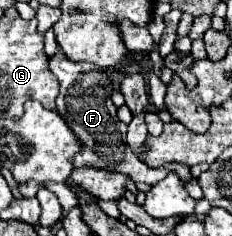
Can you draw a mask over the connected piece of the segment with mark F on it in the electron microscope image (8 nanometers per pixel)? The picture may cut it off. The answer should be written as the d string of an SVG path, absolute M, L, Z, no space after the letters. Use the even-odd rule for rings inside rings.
M57 51L51 59L49 59L49 69L51 73L63 77L65 79L73 79L73 87L69 87L67 91L63 91L63 97L59 97L59 107L57 111L61 113L61 117L65 119L65 123L75 131L75 135L81 139L83 147L79 151L79 155L75 155L75 167L101 167L101 169L109 169L109 171L117 171L127 175L131 181L141 181L147 185L155 185L161 179L165 179L169 173L177 173L177 177L187 185L193 177L187 165L181 163L167 163L163 167L147 167L133 151L131 147L127 147L125 141L125 133L127 133L127 125L121 123L117 119L117 109L111 101L111 93L113 93L113 79L109 75L107 69L95 67L91 63L75 63L71 59L67 59L61 51ZM71 97L73 97L73 107L71 107Z

